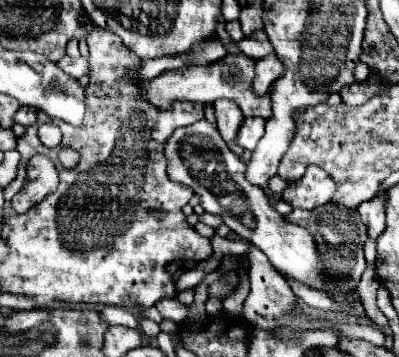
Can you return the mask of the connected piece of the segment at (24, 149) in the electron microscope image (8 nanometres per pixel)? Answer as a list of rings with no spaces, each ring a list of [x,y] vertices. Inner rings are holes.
[[[38,113],[38,119],[34,125],[28,125],[26,127],[26,133],[18,139],[18,151],[22,155],[22,161],[20,161],[20,171],[26,173],[26,161],[38,153],[46,155],[46,147],[40,143],[36,131],[38,131],[38,125],[40,123],[46,123],[46,113]]]

